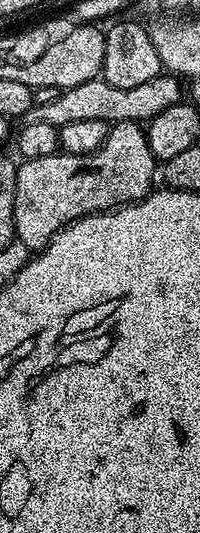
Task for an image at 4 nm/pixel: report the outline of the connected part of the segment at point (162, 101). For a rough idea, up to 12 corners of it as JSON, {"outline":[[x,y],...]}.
{"outline":[[167,71],[138,87],[103,79],[32,104],[23,123],[147,123],[181,104]]}

